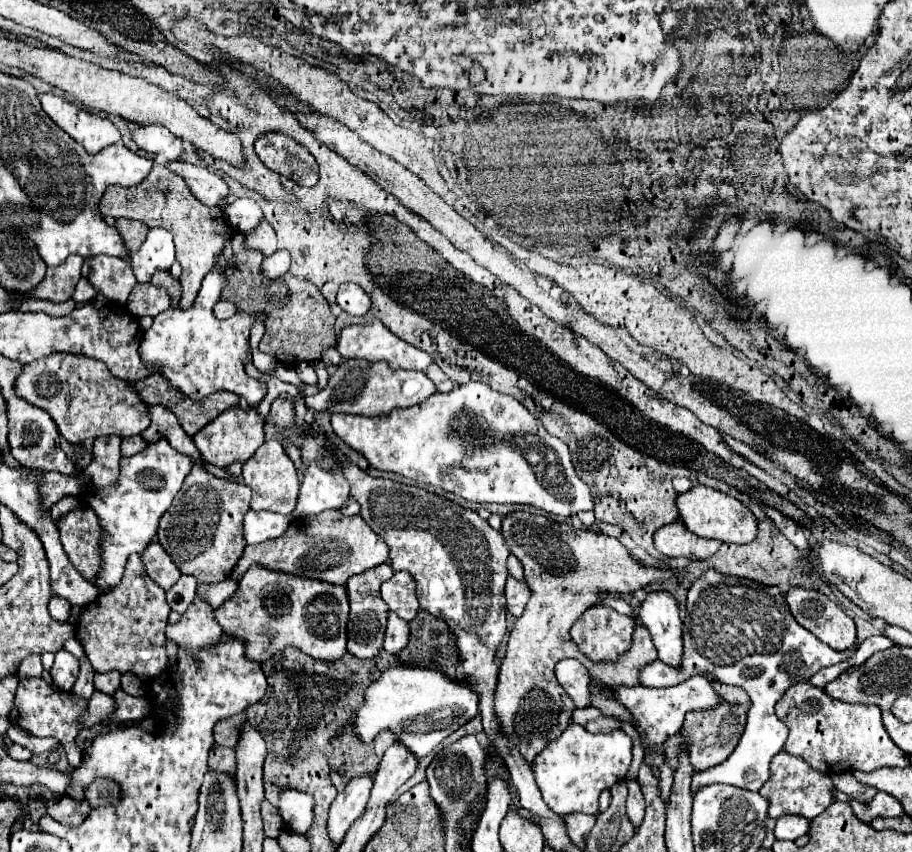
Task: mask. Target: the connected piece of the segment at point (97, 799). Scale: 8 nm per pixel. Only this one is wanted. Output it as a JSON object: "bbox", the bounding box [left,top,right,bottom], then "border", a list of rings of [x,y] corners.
{"bbox":[85,778,119,806],"border":[[[97,778],[87,790],[85,790],[87,802],[91,806],[103,806],[103,804],[113,804],[119,798],[119,788],[113,780],[107,778]]]}

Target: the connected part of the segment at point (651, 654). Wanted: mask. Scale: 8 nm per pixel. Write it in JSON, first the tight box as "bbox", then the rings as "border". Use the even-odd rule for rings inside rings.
{"bbox":[591,622,657,686],"border":[[[637,622],[637,630],[633,630],[631,648],[617,660],[617,662],[595,662],[591,676],[605,686],[637,686],[639,684],[639,670],[647,664],[657,660],[657,650],[651,640],[647,640],[647,630],[641,622]]]}

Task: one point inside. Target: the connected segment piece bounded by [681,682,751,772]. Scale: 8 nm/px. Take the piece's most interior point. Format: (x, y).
(713, 734)

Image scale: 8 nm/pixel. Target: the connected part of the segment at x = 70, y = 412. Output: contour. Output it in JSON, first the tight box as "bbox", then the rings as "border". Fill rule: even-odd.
{"bbox":[13,354,151,444],"border":[[[51,354],[25,364],[13,386],[25,402],[49,412],[59,434],[73,444],[109,434],[135,436],[151,422],[147,404],[139,398],[135,386],[129,380],[109,374],[109,368],[93,358]]]}

